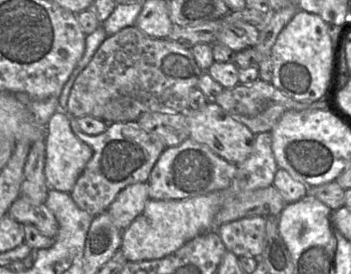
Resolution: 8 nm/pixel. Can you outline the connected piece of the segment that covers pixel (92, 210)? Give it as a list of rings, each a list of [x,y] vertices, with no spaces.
[[[69,116],[69,122],[73,133],[93,150],[92,158],[69,194],[80,209],[92,216],[106,211],[125,187],[147,182],[154,164],[166,149],[159,137],[143,130],[137,121],[108,123],[106,130],[98,135],[82,132],[75,117]]]

